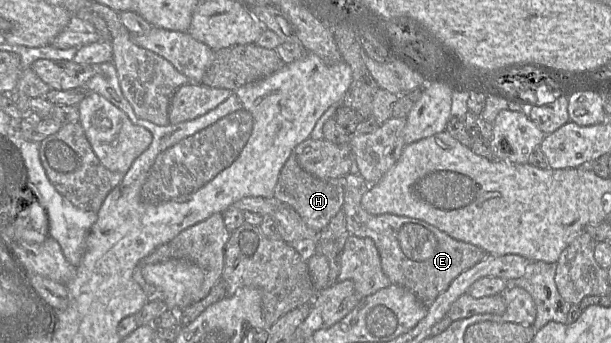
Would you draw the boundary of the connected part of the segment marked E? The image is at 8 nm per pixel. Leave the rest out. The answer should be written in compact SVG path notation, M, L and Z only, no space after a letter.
M358 173L346 176L342 210L350 235L368 237L375 243L384 274L392 285L410 290L425 305L431 305L463 272L483 261L488 255L471 243L457 240L423 220L394 214L372 215L361 204L370 185Z

